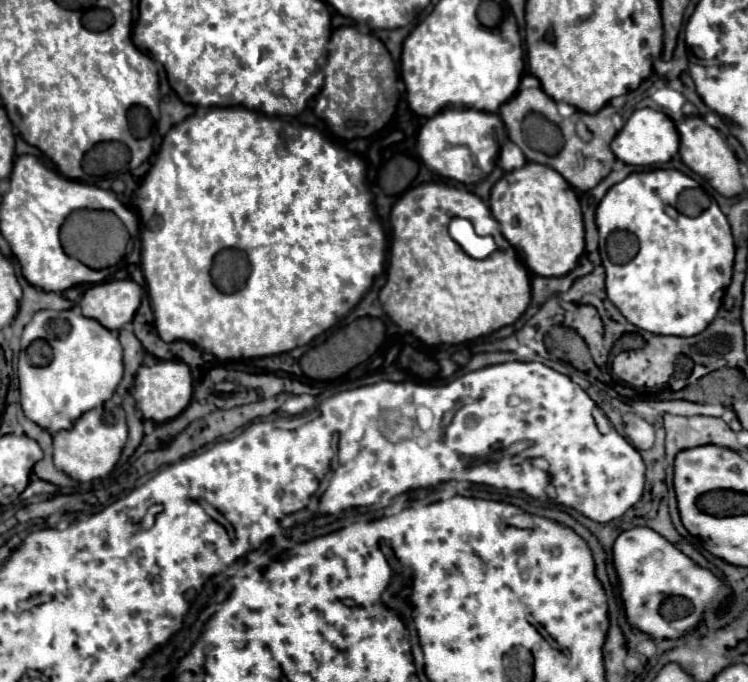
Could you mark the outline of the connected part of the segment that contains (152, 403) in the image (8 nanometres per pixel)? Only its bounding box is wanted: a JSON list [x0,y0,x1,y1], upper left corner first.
[132,361,192,423]

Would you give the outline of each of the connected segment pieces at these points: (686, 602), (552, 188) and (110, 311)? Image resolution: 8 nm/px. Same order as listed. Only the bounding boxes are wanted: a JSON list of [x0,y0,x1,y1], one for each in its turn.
[[612,527,731,639],[490,161,584,277],[80,281,142,329]]

